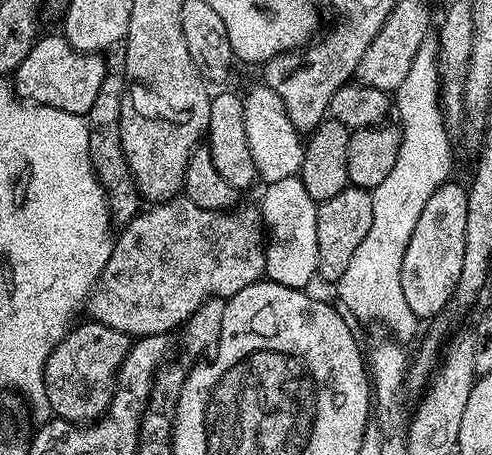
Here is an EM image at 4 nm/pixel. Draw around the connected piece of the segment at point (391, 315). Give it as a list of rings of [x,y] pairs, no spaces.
[[[410,74],[403,78],[403,83],[397,87],[395,93],[395,116],[397,112],[396,119],[401,129],[401,145],[399,158],[395,158],[395,170],[391,170],[391,174],[387,174],[387,178],[383,178],[383,182],[379,182],[379,186],[372,189],[371,230],[367,230],[362,244],[355,249],[355,255],[351,257],[343,278],[335,282],[337,296],[345,303],[344,311],[350,317],[358,316],[361,320],[378,320],[379,323],[386,324],[393,331],[392,339],[397,342],[411,339],[419,327],[417,316],[411,314],[411,306],[407,306],[407,298],[403,298],[403,254],[407,254],[407,242],[411,242],[415,222],[419,222],[419,214],[423,214],[427,198],[431,198],[431,194],[435,194],[440,184],[450,179],[449,170],[453,162],[453,148],[449,145],[449,132],[445,129],[447,117],[441,107],[440,77],[417,75]]]

